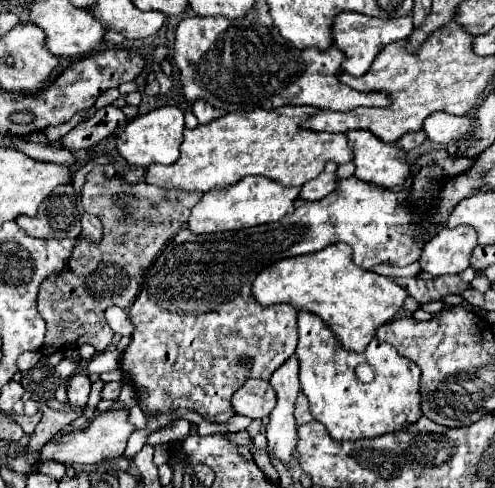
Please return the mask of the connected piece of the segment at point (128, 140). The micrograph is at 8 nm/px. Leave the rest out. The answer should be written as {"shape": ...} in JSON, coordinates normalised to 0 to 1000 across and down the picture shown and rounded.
{"shape":[[[329,217],[301,234],[273,238],[253,254],[236,279],[236,311],[261,340],[301,340],[301,336],[349,336],[362,324],[362,299],[370,291],[370,230],[354,217]]]}

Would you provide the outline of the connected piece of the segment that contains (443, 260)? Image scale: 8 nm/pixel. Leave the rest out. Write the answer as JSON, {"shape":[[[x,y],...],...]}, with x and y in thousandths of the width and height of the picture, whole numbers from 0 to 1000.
{"shape":[[[923,463],[915,471],[891,467],[887,480],[855,508],[846,545],[875,566],[927,561],[947,545],[956,508],[964,504],[964,480],[952,463]]]}

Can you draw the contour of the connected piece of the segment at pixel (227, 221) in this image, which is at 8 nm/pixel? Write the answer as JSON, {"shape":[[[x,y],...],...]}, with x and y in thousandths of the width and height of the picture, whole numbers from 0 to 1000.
{"shape":[[[495,361],[479,377],[455,389],[426,389],[410,398],[410,406],[394,418],[382,443],[382,471],[390,480],[418,475],[455,475],[455,471],[487,471],[519,459],[539,459],[572,447],[576,439],[592,439],[592,414],[604,402],[604,385],[576,385],[560,373],[543,373],[539,365]]]}

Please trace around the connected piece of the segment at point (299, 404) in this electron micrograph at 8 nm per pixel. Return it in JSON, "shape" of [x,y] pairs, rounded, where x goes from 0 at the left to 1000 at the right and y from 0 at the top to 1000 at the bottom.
{"shape":[[[612,803],[604,807],[604,816],[600,816],[600,824],[596,824],[596,861],[600,861],[604,873],[608,873],[608,869],[620,869],[620,865],[632,861],[632,852],[628,852],[628,844],[624,844],[620,811],[616,811]]]}

